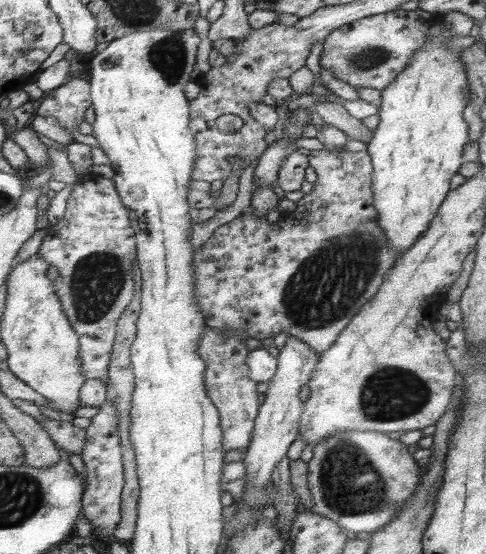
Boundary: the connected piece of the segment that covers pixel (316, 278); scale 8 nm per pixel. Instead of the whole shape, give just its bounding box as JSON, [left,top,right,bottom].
[195,149,397,354]

